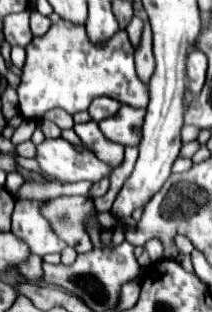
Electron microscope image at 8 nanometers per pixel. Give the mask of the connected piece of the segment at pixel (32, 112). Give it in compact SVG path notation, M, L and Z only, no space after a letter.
M62 20L52 24L44 36L34 36L34 40L26 46L26 62L18 86L18 98L20 98L18 106L24 118L40 120L52 108L62 108L70 114L76 114L80 110L88 110L90 102L98 96L108 96L134 108L148 106L148 86L136 76L134 48L126 32L120 30L120 34L114 34L114 38L110 38L110 42L106 42L106 46L102 48L90 46L90 40L86 38L86 30L82 26L70 26L70 22Z

